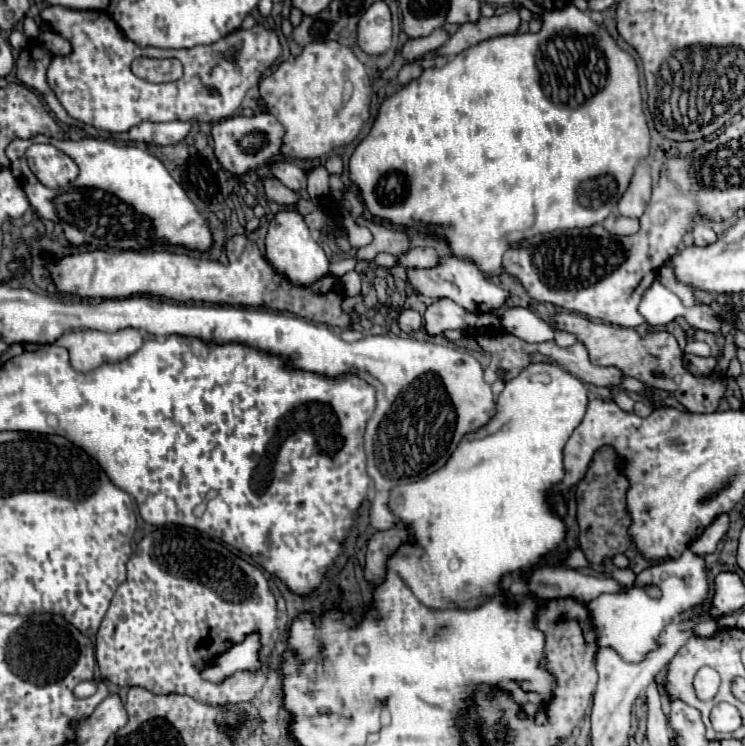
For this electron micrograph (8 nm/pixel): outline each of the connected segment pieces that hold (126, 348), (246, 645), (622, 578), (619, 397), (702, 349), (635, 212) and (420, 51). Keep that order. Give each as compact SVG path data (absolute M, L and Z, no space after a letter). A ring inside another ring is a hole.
M133 328L113 334L99 330L75 330L63 334L55 344L65 346L71 356L71 366L85 374L105 362L121 362L129 358L143 346L143 334Z
M251 634L243 644L235 644L235 648L219 656L215 668L207 668L203 676L207 676L207 680L211 682L219 682L237 670L255 670L259 668L257 650L259 650L259 636Z
M627 568L613 571L612 578L617 580L619 584L623 584L623 586L631 586L635 582L635 574L631 570L627 570Z
M617 386L617 388L611 388L611 392L615 394L615 402L617 402L617 406L619 406L621 410L625 410L625 412L633 412L635 402L633 402L631 396L627 396L619 386Z
M691 340L691 342L687 342L685 352L697 354L697 356L711 356L711 350L709 350L701 340Z
M637 166L627 192L619 200L619 212L623 216L639 218L643 214L649 198L651 198L651 174L647 168Z
M437 28L435 32L431 32L429 36L423 36L423 38L413 38L413 40L407 40L405 46L401 48L401 56L407 60L407 62L415 62L415 60L421 60L425 54L441 48L447 40L447 32Z

